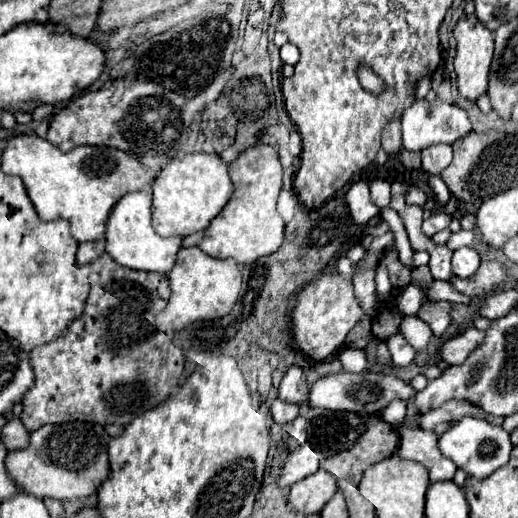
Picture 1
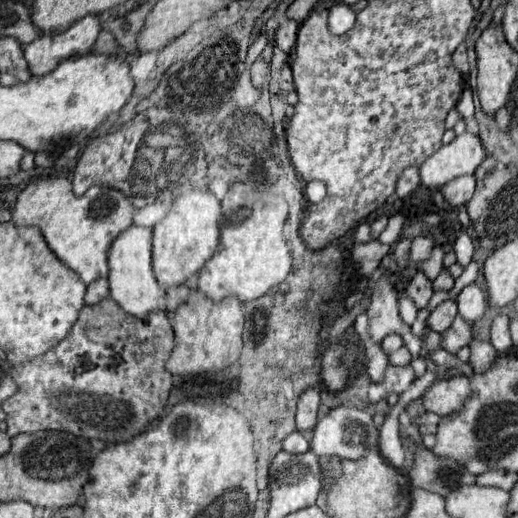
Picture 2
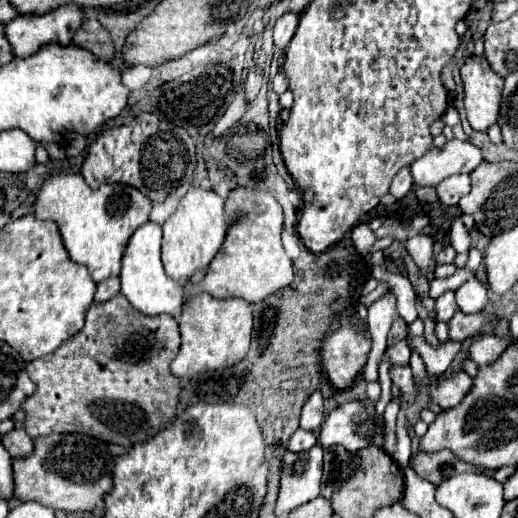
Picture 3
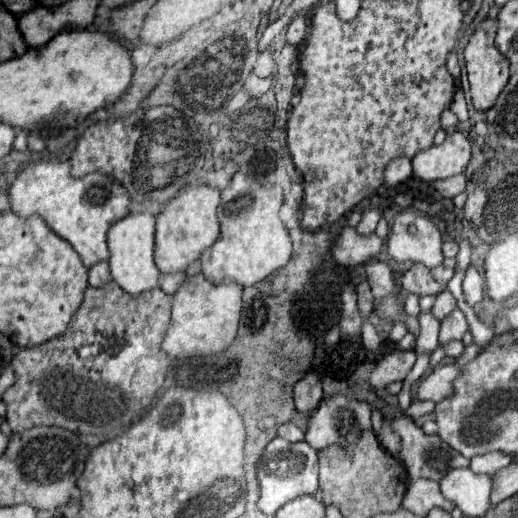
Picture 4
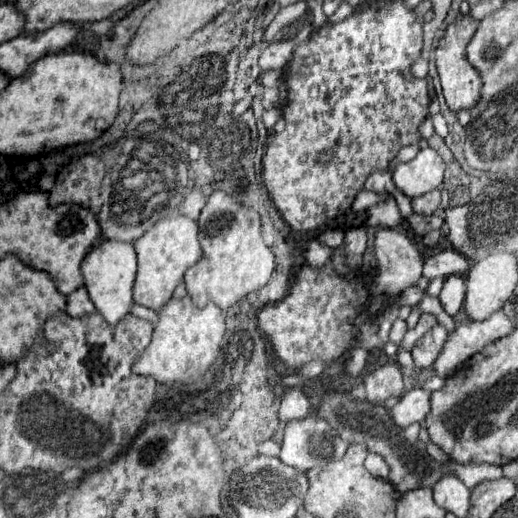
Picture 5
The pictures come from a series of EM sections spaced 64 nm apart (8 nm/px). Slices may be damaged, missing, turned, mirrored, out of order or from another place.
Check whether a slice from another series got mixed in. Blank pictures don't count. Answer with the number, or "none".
none

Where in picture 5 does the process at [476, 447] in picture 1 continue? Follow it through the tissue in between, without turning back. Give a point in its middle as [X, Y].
[453, 495]

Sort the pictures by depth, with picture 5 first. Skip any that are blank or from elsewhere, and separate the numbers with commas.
5, 4, 2, 3, 1

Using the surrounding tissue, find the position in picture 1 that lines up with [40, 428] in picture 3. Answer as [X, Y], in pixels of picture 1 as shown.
[32, 419]

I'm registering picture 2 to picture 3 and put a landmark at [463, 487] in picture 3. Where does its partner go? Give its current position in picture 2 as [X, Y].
[472, 498]

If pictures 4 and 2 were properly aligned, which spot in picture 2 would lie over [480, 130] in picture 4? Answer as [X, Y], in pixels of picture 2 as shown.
[488, 127]

